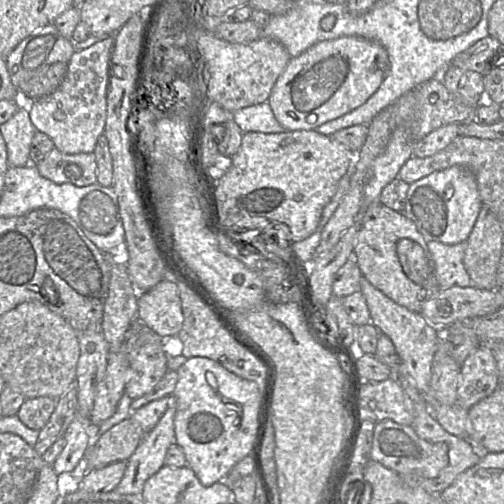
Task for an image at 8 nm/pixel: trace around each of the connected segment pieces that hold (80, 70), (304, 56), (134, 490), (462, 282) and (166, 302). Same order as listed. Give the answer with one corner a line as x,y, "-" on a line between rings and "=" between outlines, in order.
109,36
86,49
75,51
68,62
63,82
53,93
38,99
26,98
35,129
48,135
54,147
63,153
92,153
99,136
104,134
110,58
114,43
114,37
=
359,36
321,41
291,58
268,102
286,130
313,130
364,104
380,87
388,68
388,53
376,41
=
174,402
167,408
155,427
145,433
127,466
115,491
124,495
141,496
145,482
165,465
165,457
171,444
176,443
=
467,240
457,244
427,241
427,246
434,260
436,278
441,290
453,286
473,286
463,263
=
163,279
140,294
137,317
162,338
178,335
184,316
175,279

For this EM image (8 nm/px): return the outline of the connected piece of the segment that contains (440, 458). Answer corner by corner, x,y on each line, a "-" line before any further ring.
385,420
375,423
371,460
378,462
397,474
414,474
424,478
435,478
448,465
448,446
421,439
412,428

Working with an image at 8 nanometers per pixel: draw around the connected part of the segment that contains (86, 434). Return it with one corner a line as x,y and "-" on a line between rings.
77,414
68,426
63,438
65,446
52,464
57,475
73,471
79,461
84,457
91,437
91,421

